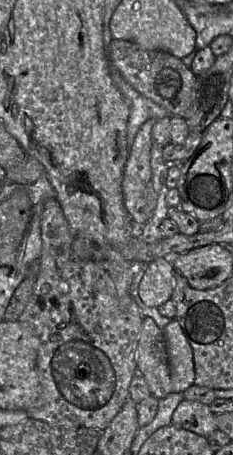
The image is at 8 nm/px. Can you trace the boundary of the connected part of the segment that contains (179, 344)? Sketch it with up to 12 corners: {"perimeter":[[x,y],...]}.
{"perimeter":[[175,318],[163,330],[172,393],[195,380],[192,348]]}

